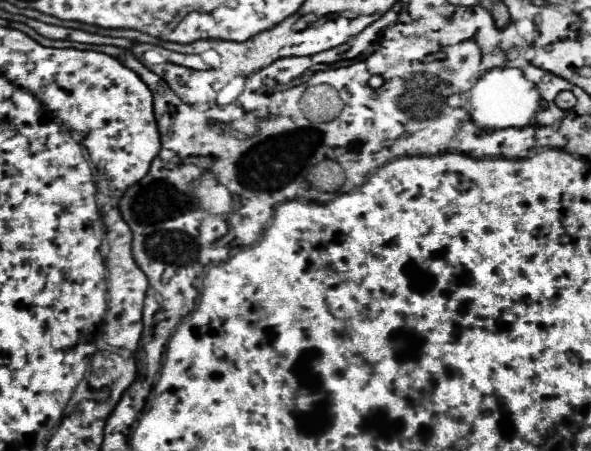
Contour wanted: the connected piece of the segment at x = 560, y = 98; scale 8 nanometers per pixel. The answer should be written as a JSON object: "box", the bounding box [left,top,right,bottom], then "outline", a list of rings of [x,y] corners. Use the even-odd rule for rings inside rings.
{"box":[555,91,575,109],"outline":[[[561,91],[557,97],[555,97],[555,103],[559,109],[573,109],[575,105],[575,95],[571,91]]]}

